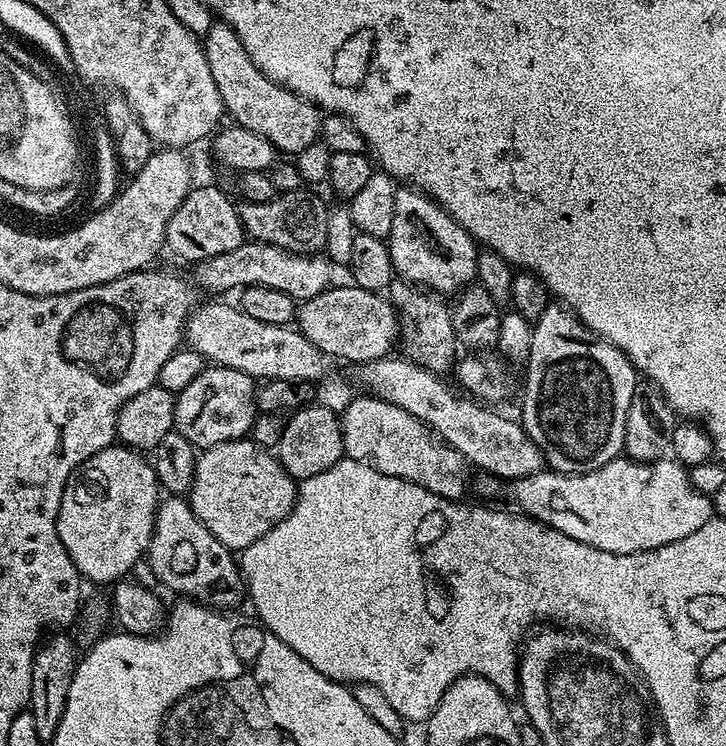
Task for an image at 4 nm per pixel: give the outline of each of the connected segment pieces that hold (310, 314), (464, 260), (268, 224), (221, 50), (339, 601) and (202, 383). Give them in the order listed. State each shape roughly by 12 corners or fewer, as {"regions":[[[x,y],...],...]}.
{"regions":[[[329,290],[298,331],[357,366],[389,355],[396,319],[375,291]],[[411,186],[394,198],[392,271],[441,294],[476,280],[478,245]],[[312,192],[239,205],[253,241],[316,254],[329,205]],[[232,25],[202,37],[225,113],[277,153],[317,143],[321,109],[274,82]],[[345,458],[239,553],[255,619],[427,721],[517,695],[536,527]],[[205,366],[175,393],[174,431],[200,450],[245,439],[258,384]]]}

